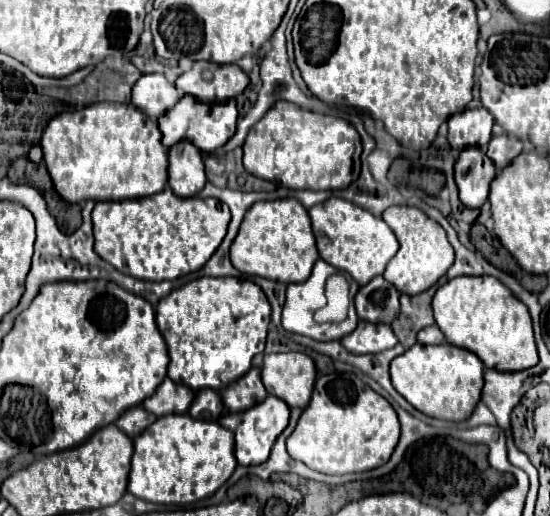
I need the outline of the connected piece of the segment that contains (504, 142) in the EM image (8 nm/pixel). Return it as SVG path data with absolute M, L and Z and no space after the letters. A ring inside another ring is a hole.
M500 135L500 137L492 137L492 141L488 143L488 157L494 161L494 167L498 171L504 169L506 165L510 165L510 161L514 161L514 157L518 157L518 153L522 153L520 139Z

